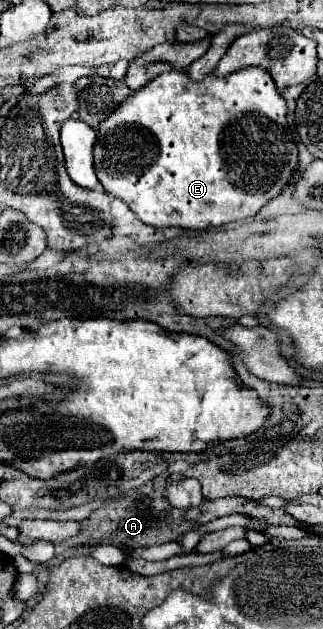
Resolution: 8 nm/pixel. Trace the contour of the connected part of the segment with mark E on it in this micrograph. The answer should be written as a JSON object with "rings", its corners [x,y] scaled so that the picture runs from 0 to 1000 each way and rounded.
{"rings":[[[765,105],[746,114],[734,111],[703,121],[672,121],[672,118],[647,114],[647,118],[635,118],[628,127],[585,124],[585,114],[573,108],[560,108],[560,111],[536,108],[529,114],[492,118],[461,134],[449,134],[437,143],[412,146],[399,156],[387,156],[387,162],[375,162],[375,169],[362,169],[362,175],[350,175],[350,181],[337,181],[337,188],[325,188],[325,194],[313,194],[313,200],[300,207],[300,226],[288,232],[294,273],[300,273],[300,283],[307,283],[313,296],[325,299],[325,305],[381,318],[430,343],[430,350],[461,359],[480,359],[480,362],[554,359],[573,366],[591,366],[591,362],[635,366],[647,359],[690,359],[709,353],[734,353],[765,343],[783,343],[814,324],[827,324],[839,315],[851,315],[895,289],[901,273],[920,267],[920,232],[895,219],[882,181],[889,181],[882,159],[858,146],[839,118],[827,111],[814,111],[808,105]]]}

